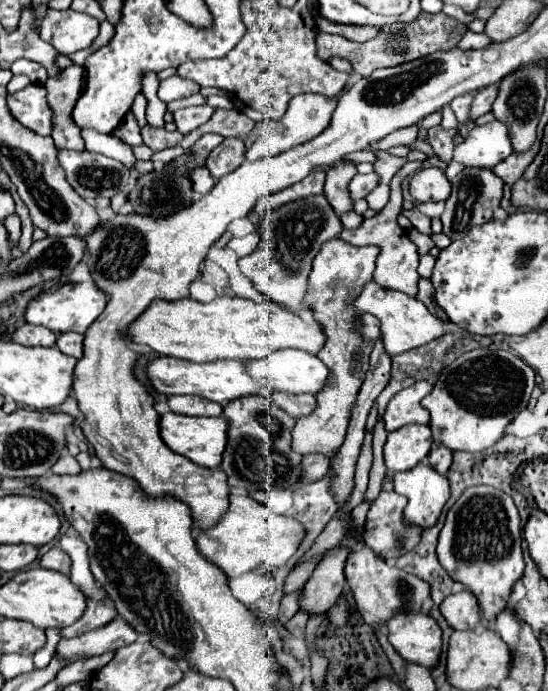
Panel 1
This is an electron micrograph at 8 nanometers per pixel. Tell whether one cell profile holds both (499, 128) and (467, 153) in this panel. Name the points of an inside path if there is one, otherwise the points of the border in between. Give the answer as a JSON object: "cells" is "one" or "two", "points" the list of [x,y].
{"cells":"one","points":[[484,143]]}

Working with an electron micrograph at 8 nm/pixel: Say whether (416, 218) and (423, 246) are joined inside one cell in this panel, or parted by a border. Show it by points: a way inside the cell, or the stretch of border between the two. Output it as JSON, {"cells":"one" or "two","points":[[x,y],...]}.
{"cells":"two","points":[[413,228],[421,232],[421,234],[431,236]]}

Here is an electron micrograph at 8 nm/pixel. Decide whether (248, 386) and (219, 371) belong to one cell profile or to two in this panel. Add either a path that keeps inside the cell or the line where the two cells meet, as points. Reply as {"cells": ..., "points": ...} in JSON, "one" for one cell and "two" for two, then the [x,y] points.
{"cells":"one","points":[[238,379]]}

